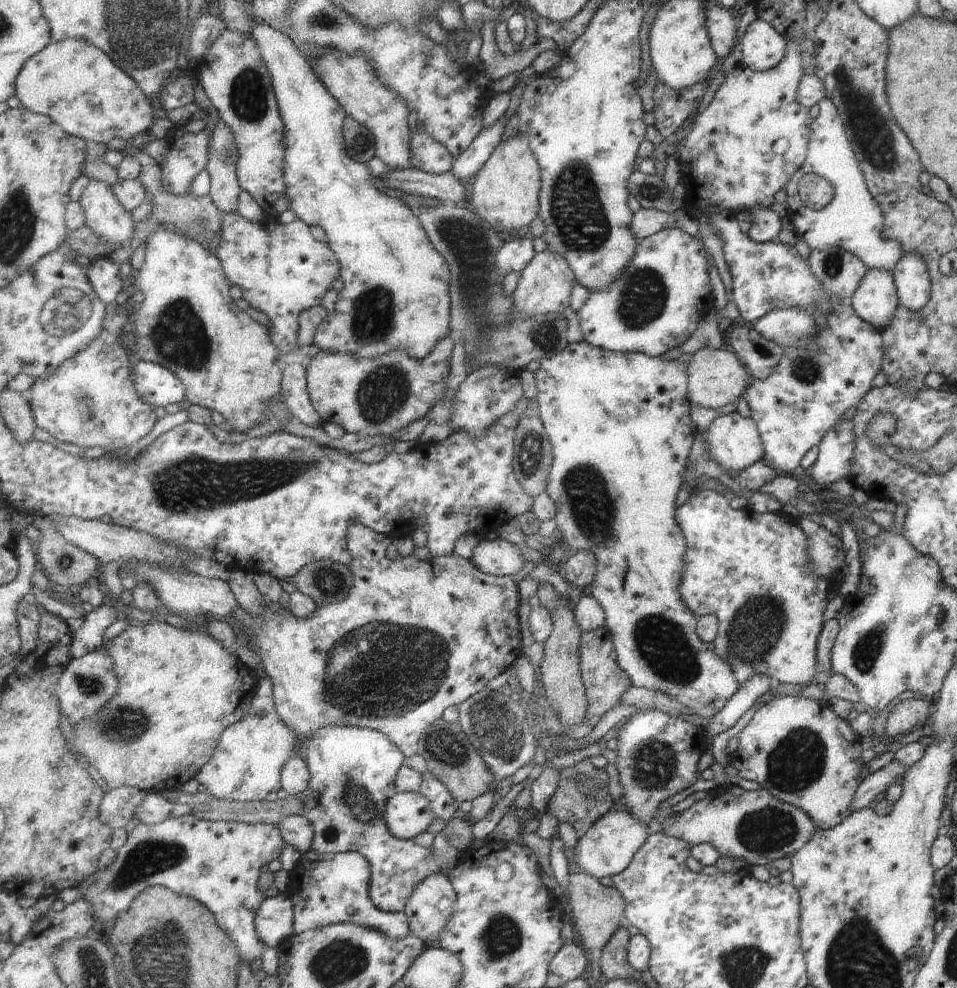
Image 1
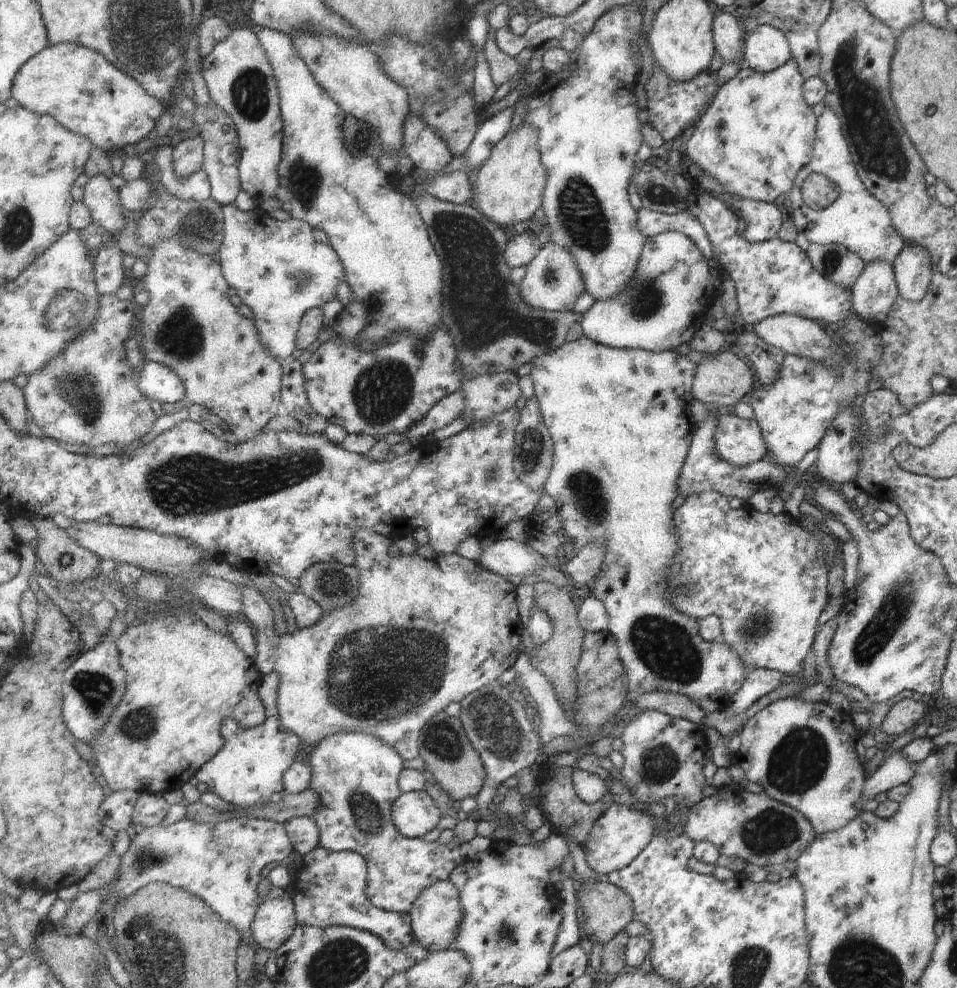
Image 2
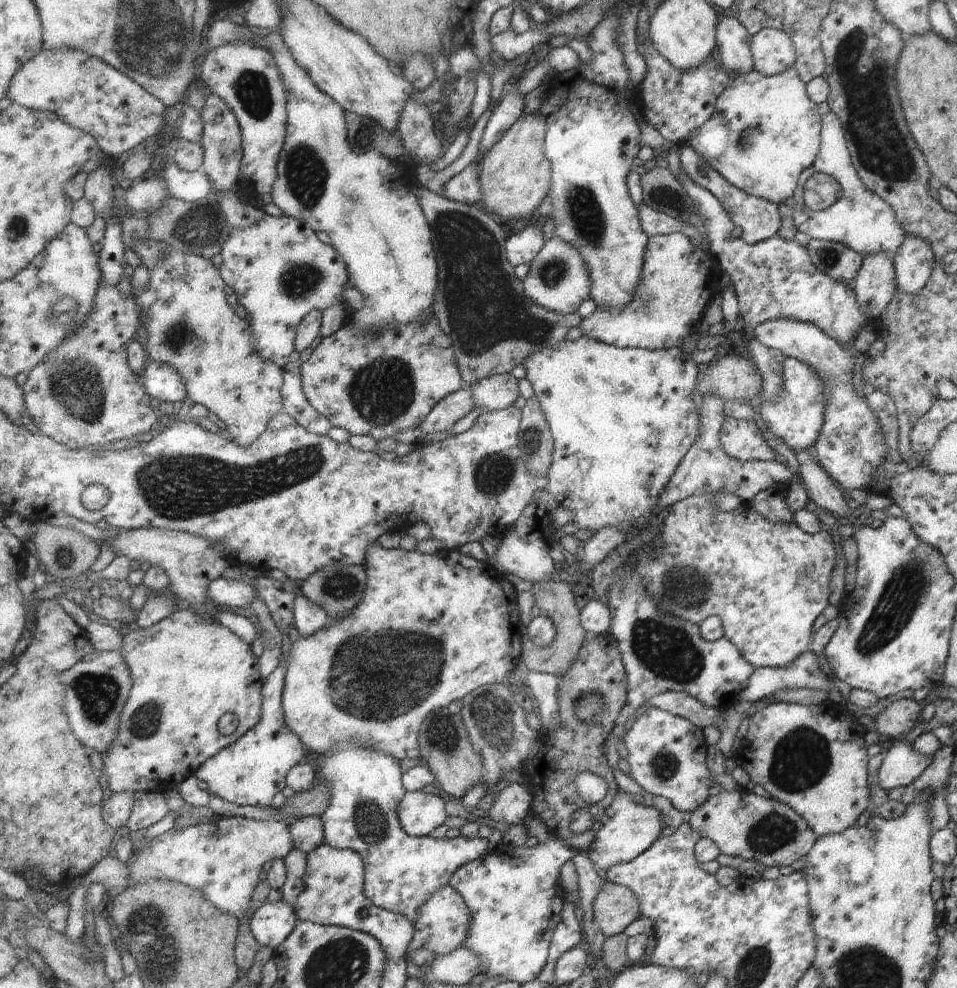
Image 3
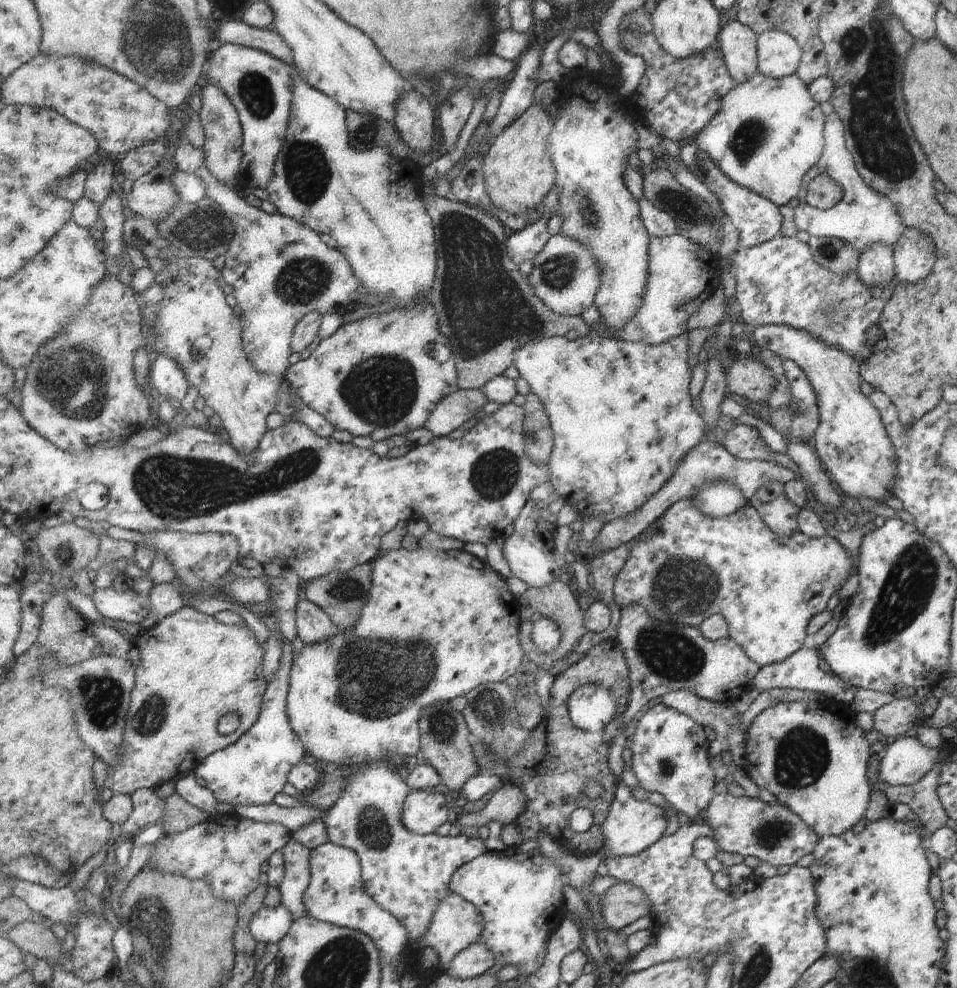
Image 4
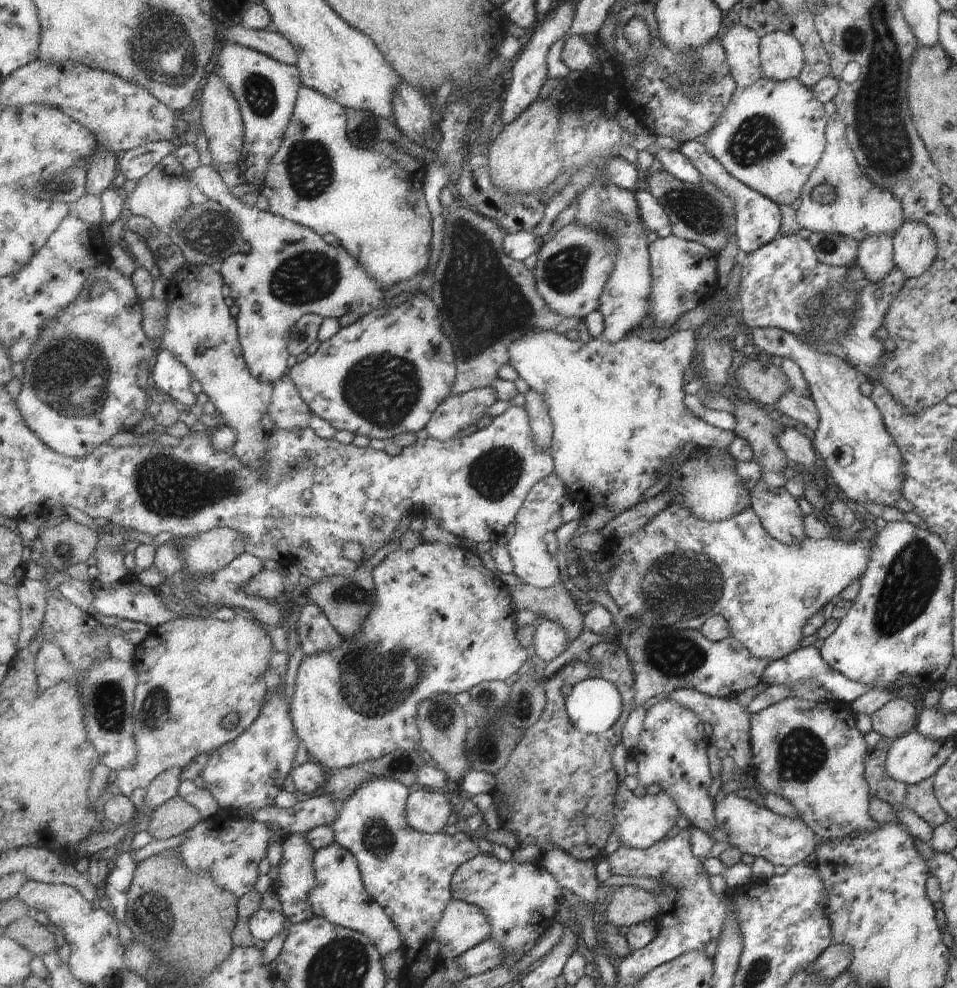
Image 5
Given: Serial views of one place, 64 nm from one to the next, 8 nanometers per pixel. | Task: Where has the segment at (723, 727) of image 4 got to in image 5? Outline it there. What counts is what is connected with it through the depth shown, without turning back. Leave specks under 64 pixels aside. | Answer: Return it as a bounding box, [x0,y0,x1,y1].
[668,689,750,772]

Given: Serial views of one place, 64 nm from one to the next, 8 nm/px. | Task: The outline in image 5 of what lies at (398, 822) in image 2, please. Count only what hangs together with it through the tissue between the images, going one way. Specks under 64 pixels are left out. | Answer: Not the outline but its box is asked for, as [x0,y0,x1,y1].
[406,787,451,834]

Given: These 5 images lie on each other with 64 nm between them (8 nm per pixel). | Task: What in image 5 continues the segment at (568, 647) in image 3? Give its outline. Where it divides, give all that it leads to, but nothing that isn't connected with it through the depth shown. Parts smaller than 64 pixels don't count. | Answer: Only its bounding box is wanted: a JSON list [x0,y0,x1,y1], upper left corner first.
[510,584,586,642]

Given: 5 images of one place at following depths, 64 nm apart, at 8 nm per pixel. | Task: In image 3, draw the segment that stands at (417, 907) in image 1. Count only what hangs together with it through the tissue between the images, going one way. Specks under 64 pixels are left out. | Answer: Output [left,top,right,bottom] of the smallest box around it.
[409,884,473,955]

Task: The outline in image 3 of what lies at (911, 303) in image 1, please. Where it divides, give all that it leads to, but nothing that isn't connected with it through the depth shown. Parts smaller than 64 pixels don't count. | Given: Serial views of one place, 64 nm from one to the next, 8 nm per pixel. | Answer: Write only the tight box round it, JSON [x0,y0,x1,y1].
[892,235,934,297]

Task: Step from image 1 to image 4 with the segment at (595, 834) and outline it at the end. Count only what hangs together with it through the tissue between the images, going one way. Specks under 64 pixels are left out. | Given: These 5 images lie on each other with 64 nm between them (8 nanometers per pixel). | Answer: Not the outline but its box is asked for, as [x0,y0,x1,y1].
[599,782,667,864]

